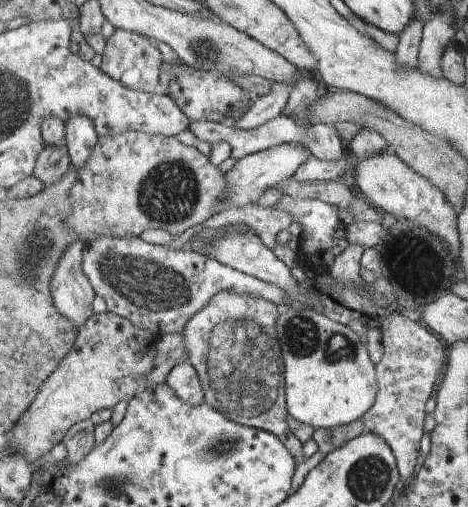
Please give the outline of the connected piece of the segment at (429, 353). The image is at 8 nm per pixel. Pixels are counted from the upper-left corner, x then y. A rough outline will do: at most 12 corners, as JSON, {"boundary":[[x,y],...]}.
{"boundary":[[400,313],[381,327],[367,432],[415,475],[445,345]]}

